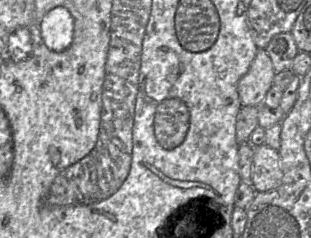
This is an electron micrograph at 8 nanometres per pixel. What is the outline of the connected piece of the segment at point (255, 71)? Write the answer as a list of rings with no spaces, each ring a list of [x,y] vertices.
[[[258,49],[248,72],[238,82],[242,106],[264,105],[269,89],[273,86],[276,71],[265,49]]]

